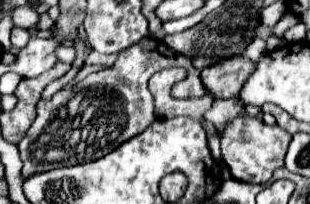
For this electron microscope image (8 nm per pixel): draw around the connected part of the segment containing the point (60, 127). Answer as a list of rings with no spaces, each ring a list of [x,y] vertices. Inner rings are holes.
[[[145,37],[141,43],[127,47],[119,53],[117,61],[109,69],[95,71],[87,75],[81,83],[57,91],[49,101],[37,103],[37,119],[33,121],[27,135],[21,139],[19,153],[23,161],[23,179],[29,175],[45,173],[57,167],[69,167],[77,163],[95,161],[109,151],[117,149],[127,139],[135,137],[143,129],[147,129],[155,121],[153,95],[147,87],[147,81],[153,73],[165,67],[185,67],[187,77],[173,85],[171,95],[177,99],[183,97],[201,97],[205,95],[203,83],[199,79],[199,71],[191,65],[191,59],[183,55],[175,55],[163,41]],[[73,131],[77,131],[77,141],[83,137],[83,149],[77,149],[71,141]]]

